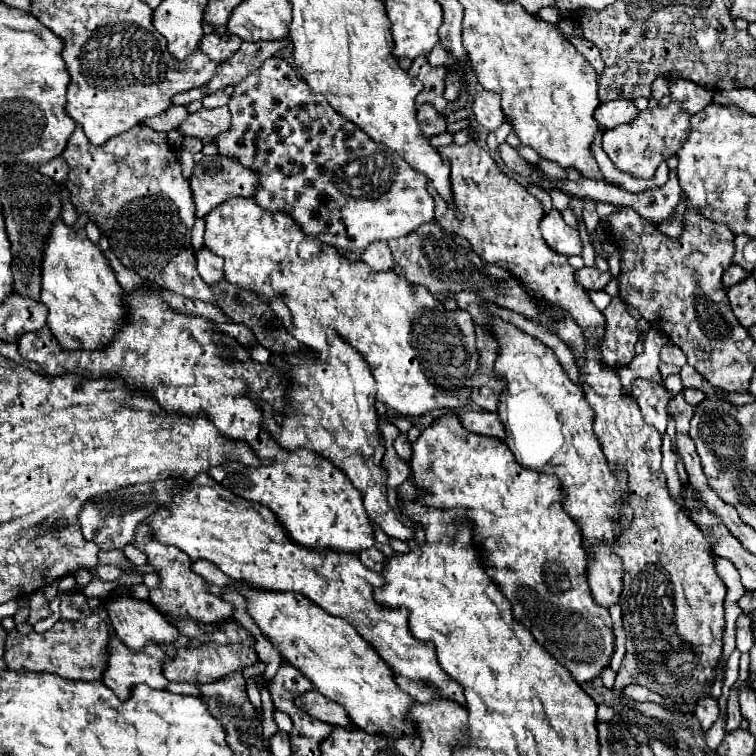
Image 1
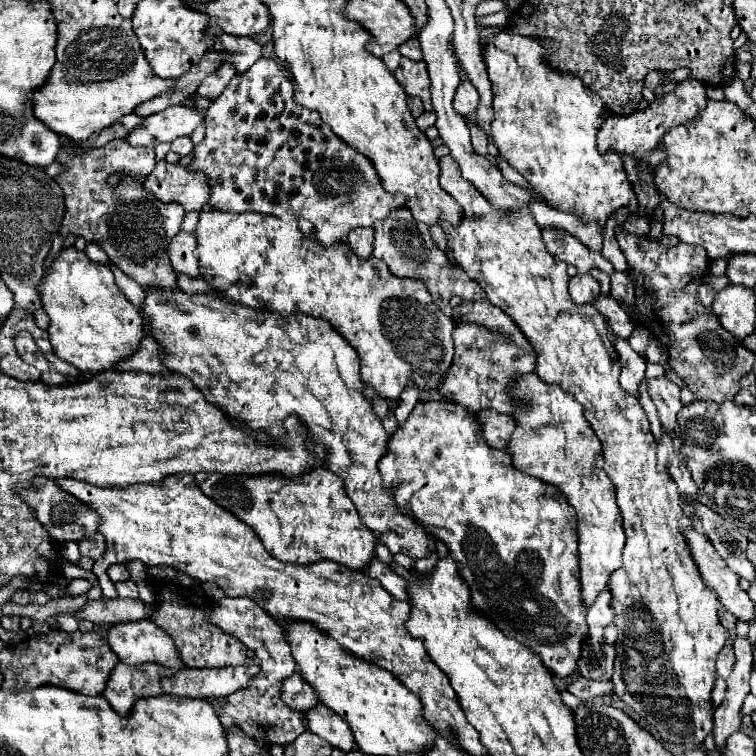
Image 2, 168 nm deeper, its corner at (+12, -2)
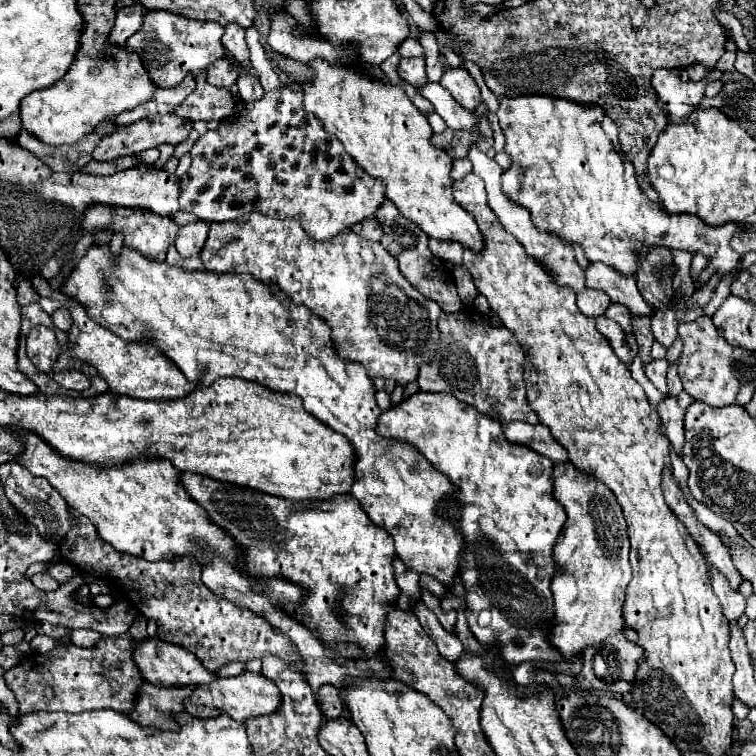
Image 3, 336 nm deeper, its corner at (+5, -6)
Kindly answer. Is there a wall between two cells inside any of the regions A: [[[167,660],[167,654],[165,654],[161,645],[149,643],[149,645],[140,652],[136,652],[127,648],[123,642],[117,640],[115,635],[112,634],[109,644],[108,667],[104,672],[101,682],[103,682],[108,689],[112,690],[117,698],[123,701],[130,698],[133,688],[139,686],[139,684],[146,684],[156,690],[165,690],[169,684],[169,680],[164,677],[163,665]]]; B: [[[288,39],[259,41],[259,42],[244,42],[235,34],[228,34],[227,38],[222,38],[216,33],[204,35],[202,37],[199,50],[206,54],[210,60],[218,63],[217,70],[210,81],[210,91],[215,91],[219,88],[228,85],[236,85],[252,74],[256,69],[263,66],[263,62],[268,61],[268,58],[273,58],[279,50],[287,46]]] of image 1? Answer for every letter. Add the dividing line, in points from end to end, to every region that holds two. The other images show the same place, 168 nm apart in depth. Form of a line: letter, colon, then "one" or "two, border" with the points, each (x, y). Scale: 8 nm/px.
A: one
B: two, border (243, 41), (226, 60), (218, 63)

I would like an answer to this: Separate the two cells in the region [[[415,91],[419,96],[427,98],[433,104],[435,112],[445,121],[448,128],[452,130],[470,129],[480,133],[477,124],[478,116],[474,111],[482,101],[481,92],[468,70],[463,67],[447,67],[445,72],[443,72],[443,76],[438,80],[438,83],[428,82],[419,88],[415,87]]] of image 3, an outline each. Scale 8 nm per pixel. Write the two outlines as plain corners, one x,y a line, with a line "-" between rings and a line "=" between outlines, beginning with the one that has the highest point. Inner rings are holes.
447,67
438,83
449,91
460,106
470,112
474,112
482,101
480,88
468,70
463,67
=
428,82
419,88
415,87
415,91
433,104
435,112
445,121
448,128
452,130
470,129
480,133
477,124
478,116
460,106
441,84

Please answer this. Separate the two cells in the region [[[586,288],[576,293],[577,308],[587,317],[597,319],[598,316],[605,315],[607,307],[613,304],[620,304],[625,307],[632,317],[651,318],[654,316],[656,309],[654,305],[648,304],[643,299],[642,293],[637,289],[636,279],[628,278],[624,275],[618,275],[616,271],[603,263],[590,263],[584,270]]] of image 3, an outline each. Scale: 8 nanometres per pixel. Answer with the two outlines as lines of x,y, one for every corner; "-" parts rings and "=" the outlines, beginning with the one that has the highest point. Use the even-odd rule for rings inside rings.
590,263
584,272
587,288
603,290
604,295
611,299
613,304
625,307
632,317
654,316
656,309
643,299
642,293
637,289
635,278
618,275
603,263
=
583,288
576,293
577,308
587,317
597,319
598,316
605,315
607,307
610,306
611,299
604,295
603,290
593,288

